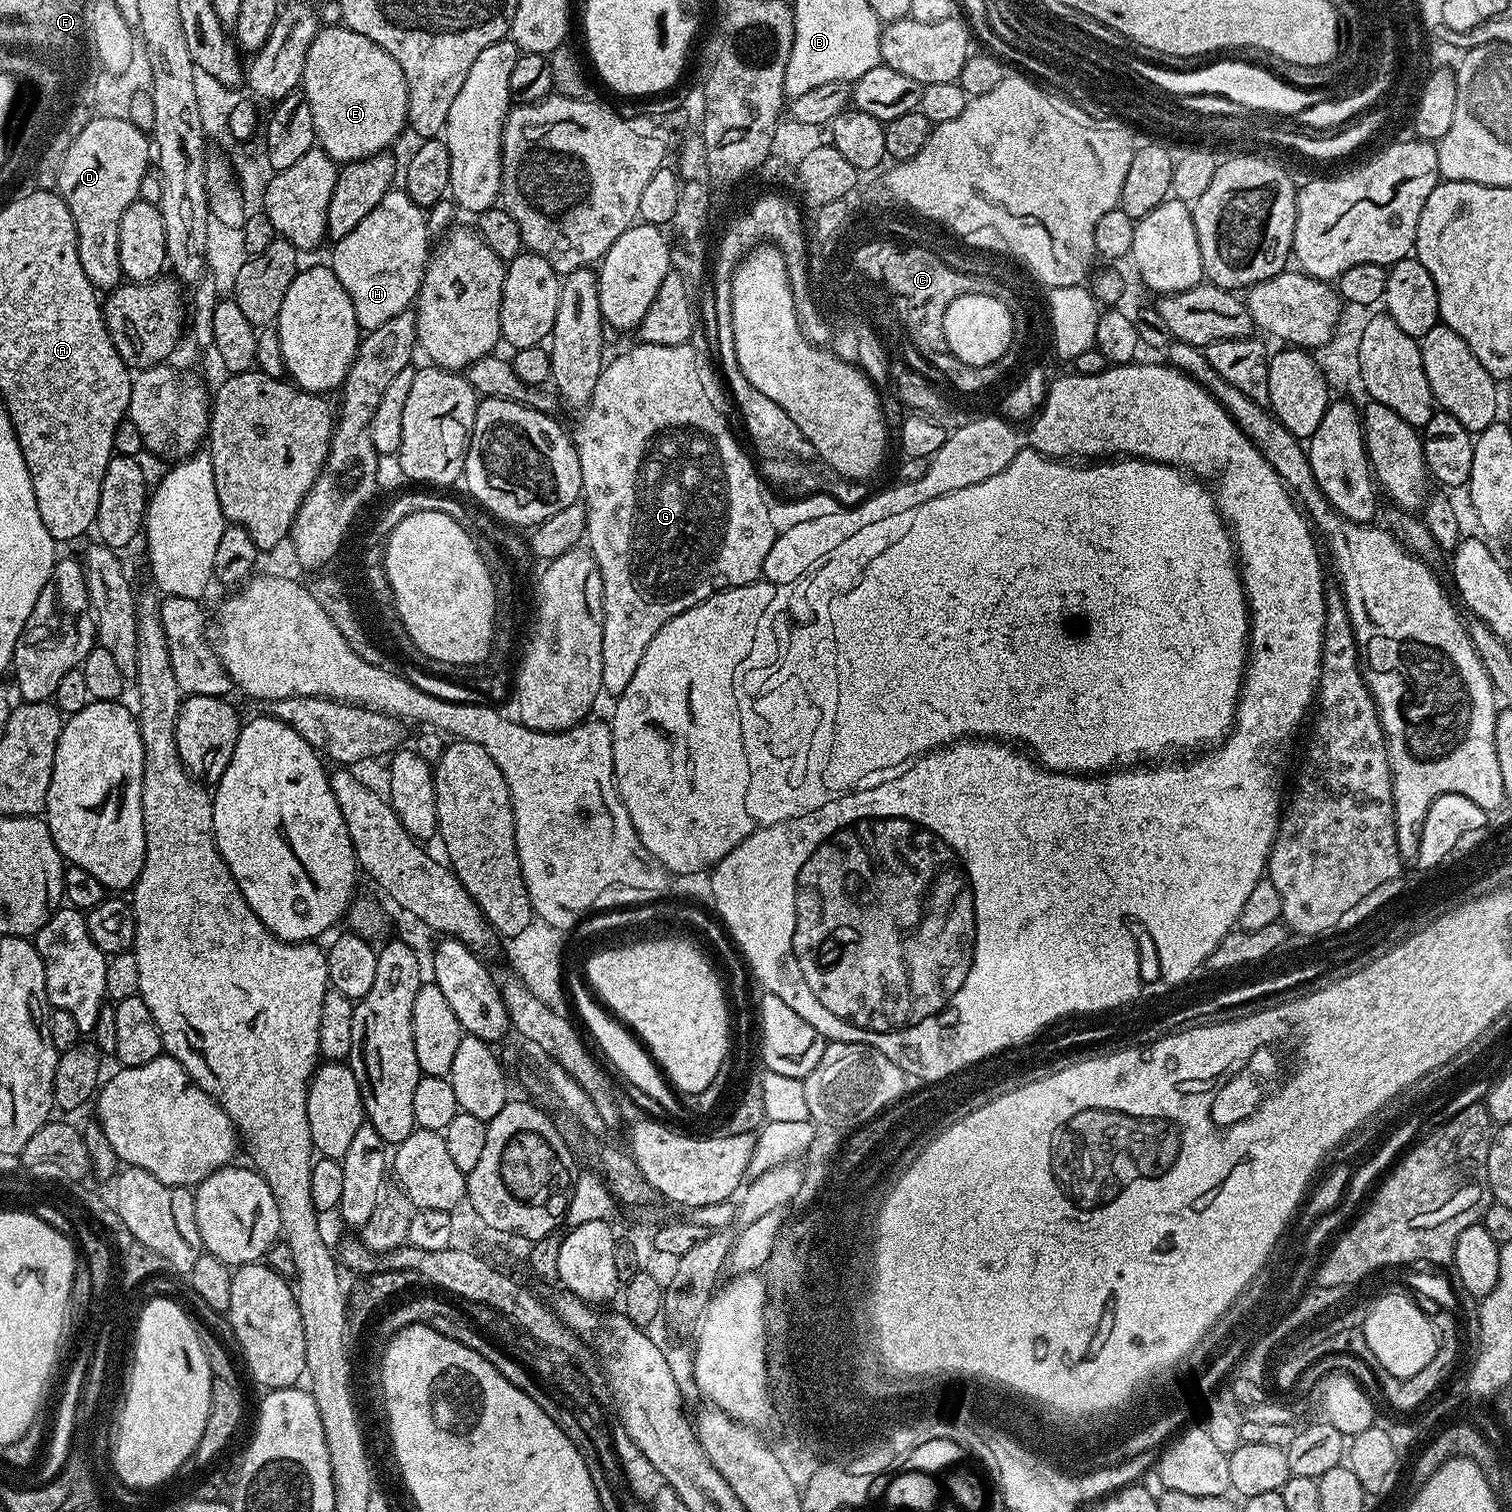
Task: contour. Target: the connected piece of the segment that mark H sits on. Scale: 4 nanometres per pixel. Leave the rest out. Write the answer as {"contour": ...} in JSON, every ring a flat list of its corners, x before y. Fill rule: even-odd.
{"contour":[[393,190,346,234,346,238,335,241,332,247,330,267,338,282,342,282,342,290,350,294,350,302,354,302,354,318,358,318,358,326,364,332,372,332,378,326,390,322,394,314,409,311,415,305,416,295,420,292,420,283,424,277,424,265,430,255,430,237,428,235,428,218,425,209,420,208,403,190]]}

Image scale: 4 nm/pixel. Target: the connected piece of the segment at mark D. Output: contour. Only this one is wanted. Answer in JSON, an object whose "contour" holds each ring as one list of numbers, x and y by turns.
{"contour":[[93,115,62,158,55,191,66,202,74,218,78,238,78,262,86,270,86,278,101,293,119,288,125,279,118,258,118,226,122,214,140,194,140,183,150,170,149,133,143,132,125,117]]}

